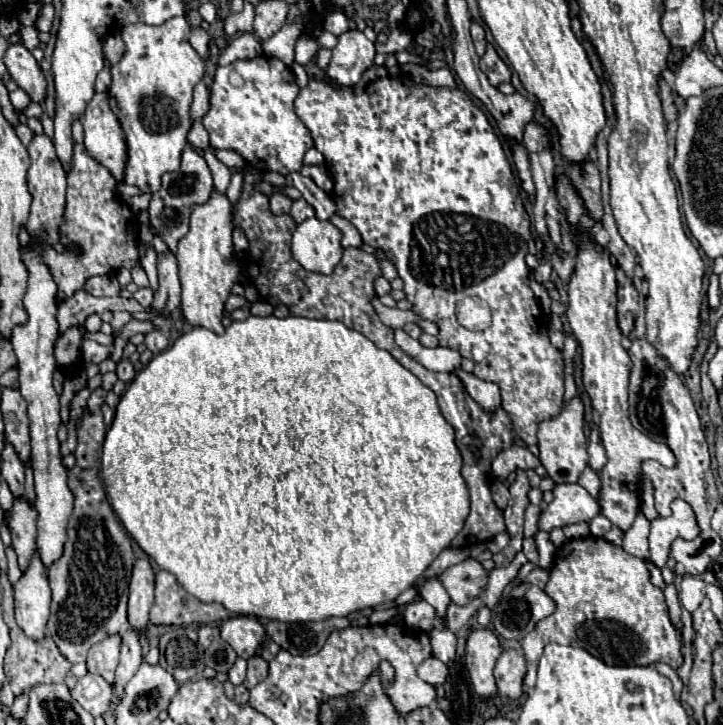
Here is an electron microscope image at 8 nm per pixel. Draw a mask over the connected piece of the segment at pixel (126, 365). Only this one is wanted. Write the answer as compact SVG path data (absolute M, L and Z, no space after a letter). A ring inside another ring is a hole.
M122 357L122 359L118 361L118 367L116 367L116 375L118 375L118 379L120 379L120 381L124 381L124 383L130 383L130 381L134 379L136 371L134 371L134 367L132 367L130 359Z

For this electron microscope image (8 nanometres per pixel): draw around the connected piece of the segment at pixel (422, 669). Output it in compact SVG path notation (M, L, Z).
M436 657L426 659L426 661L418 667L418 677L420 677L422 681L426 681L428 685L432 685L432 687L444 685L446 675L448 675L448 667L446 667L442 661L438 661Z

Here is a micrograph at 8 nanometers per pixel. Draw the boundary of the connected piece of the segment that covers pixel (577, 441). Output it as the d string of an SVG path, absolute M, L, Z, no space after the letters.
M572 397L564 401L556 417L550 417L540 423L540 429L538 429L540 461L556 483L576 483L578 481L580 473L588 465L586 445L588 445L588 439L584 433L584 401L580 397Z

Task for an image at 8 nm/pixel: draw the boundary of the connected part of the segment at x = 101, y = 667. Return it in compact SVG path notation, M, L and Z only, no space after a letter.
M114 633L106 637L104 641L90 647L88 653L88 671L102 675L108 683L114 683L114 671L118 667L118 655L120 655L120 635Z

